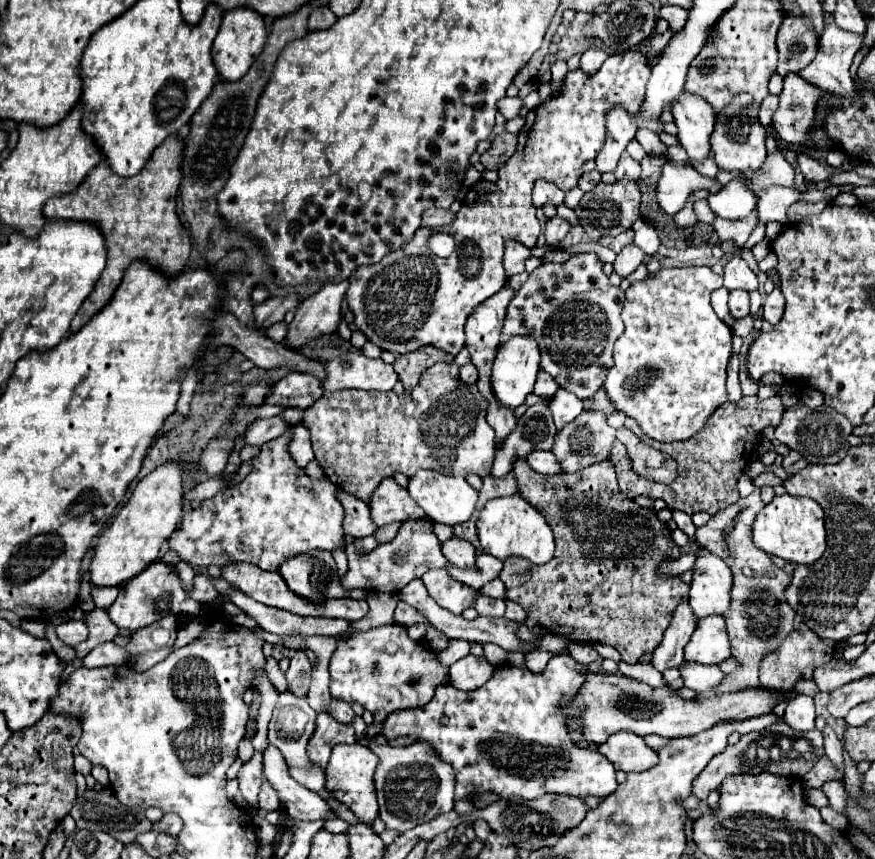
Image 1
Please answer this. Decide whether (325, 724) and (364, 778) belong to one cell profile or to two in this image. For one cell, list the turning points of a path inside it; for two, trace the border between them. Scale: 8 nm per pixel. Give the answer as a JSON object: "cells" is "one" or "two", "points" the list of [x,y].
{"cells":"two","points":[[324,772],[327,770],[330,761],[330,756],[332,753],[332,748],[336,744],[353,744],[357,741]]}

